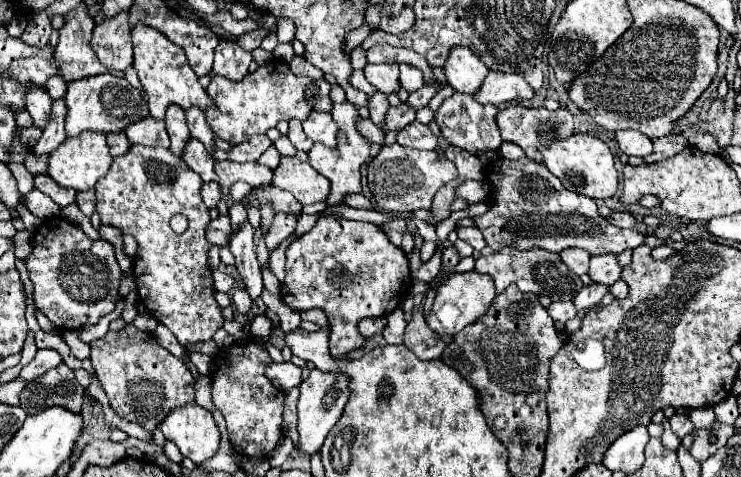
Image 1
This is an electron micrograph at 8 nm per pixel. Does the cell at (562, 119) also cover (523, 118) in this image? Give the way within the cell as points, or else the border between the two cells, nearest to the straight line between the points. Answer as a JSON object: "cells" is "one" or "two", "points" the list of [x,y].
{"cells":"one","points":[[542,127]]}

